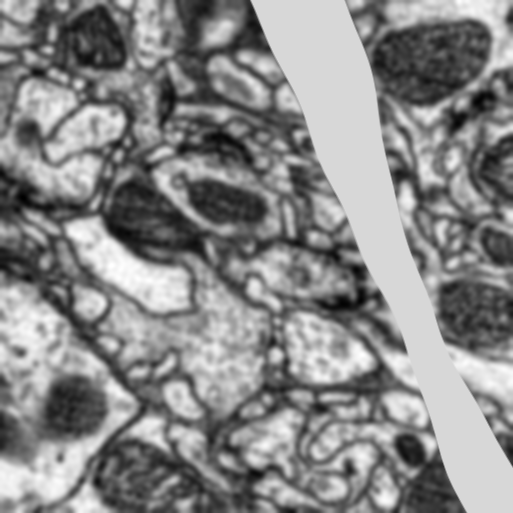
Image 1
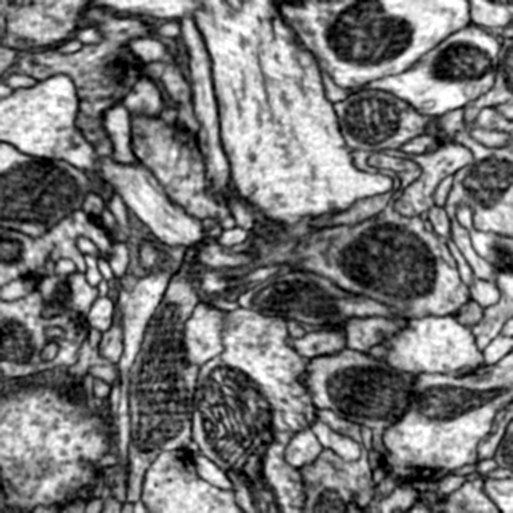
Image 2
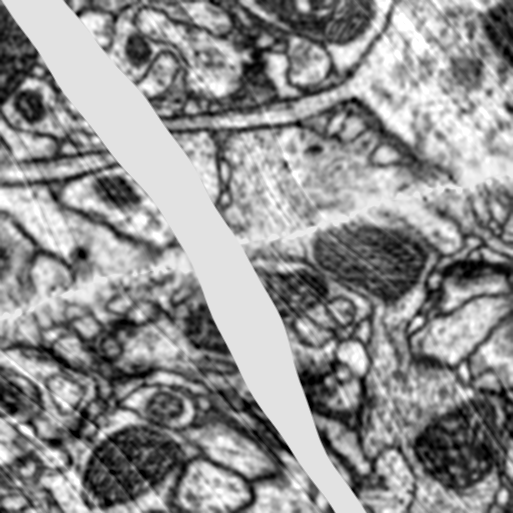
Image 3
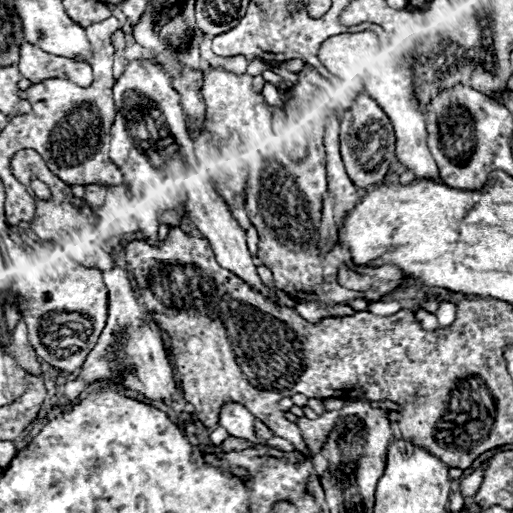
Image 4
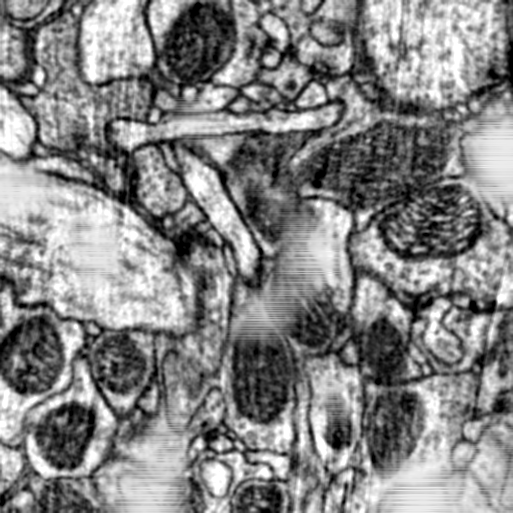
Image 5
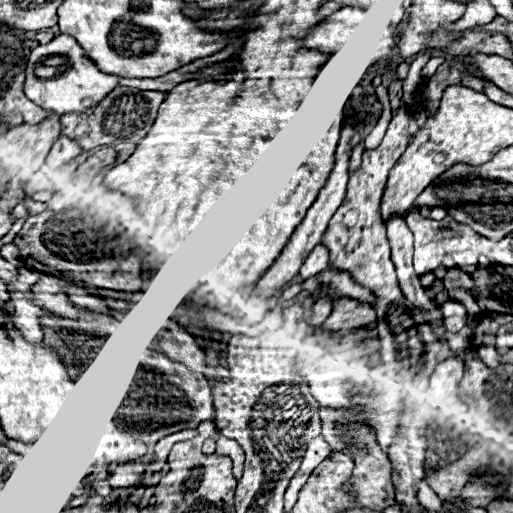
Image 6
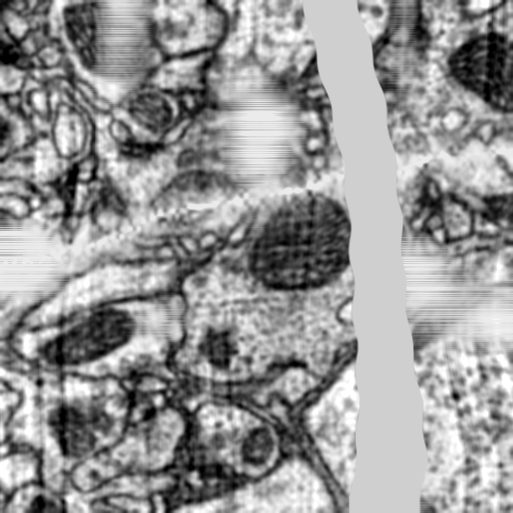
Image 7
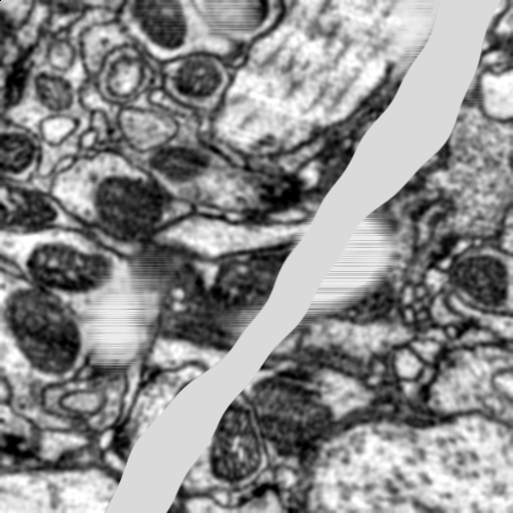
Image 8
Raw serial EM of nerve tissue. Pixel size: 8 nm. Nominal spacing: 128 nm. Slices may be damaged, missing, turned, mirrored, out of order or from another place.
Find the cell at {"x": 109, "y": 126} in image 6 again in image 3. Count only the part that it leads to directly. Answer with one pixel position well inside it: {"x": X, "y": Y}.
{"x": 167, "y": 406}

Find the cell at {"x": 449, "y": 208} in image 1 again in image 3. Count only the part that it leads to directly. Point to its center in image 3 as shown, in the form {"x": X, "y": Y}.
{"x": 28, "y": 333}

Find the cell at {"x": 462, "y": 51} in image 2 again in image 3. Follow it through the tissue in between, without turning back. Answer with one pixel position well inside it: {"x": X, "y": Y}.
{"x": 221, "y": 443}

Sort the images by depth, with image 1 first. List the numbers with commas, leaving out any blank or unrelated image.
1, 3, 7, 4, 8, 5, 2, 6

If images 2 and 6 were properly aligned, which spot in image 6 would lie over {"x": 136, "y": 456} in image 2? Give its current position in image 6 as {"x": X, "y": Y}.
{"x": 380, "y": 467}

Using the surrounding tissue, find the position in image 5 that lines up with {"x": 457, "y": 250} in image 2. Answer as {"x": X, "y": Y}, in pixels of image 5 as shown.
{"x": 251, "y": 460}

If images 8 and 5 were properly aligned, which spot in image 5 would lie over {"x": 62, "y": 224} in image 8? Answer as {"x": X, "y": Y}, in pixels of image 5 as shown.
{"x": 303, "y": 429}

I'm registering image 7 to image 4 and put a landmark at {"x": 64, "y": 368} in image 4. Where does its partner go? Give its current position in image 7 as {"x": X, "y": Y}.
{"x": 290, "y": 452}

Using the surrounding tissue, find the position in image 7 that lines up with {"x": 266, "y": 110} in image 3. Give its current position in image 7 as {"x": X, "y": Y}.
{"x": 217, "y": 401}

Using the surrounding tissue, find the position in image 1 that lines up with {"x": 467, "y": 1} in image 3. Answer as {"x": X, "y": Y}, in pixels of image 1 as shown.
{"x": 3, "y": 449}

